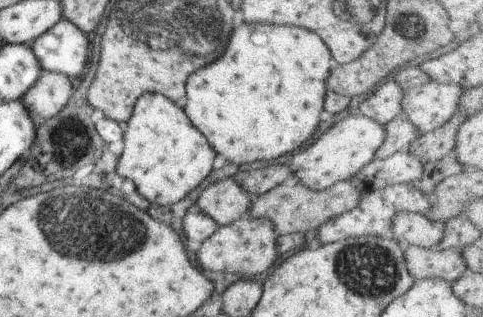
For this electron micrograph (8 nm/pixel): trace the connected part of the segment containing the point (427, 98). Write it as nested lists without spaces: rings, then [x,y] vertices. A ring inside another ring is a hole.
[[[430,80],[404,93],[400,103],[402,116],[410,119],[421,134],[435,131],[460,109],[459,98],[464,90],[458,83],[442,84]]]

